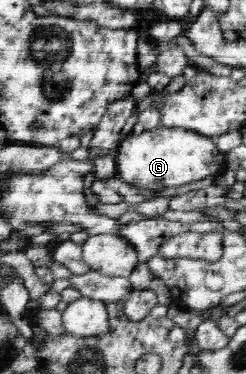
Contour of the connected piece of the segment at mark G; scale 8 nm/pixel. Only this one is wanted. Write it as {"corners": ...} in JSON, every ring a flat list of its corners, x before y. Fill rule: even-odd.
{"corners":[[159,126,156,129,145,130,141,134,131,133,119,143,116,154,117,176,135,188,159,191,164,188,185,186,185,184,191,184,197,180,206,182,209,176,215,178,226,166,227,154,217,148,212,137,206,137,185,129]]}

